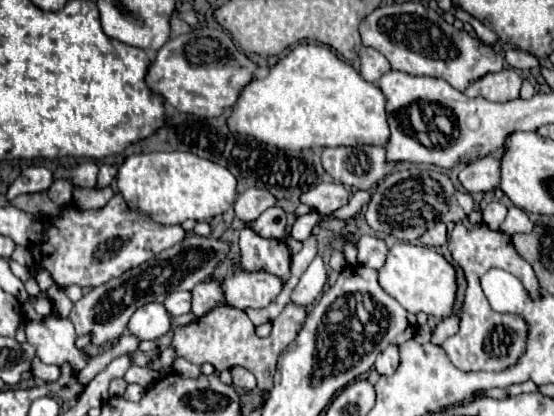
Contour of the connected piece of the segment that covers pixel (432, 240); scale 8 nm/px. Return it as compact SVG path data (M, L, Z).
M438 222L434 228L426 230L426 232L420 236L420 242L422 242L424 246L434 246L434 248L444 246L446 240L448 240L448 238L446 238L446 224L442 224L442 222Z

